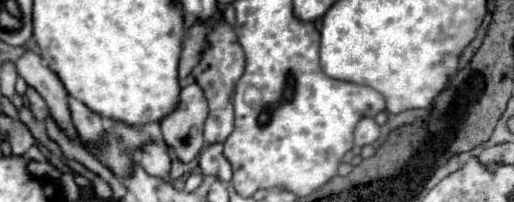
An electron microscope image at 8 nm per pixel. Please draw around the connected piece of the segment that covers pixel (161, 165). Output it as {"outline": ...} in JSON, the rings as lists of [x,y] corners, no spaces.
{"outline":[[[148,144],[142,148],[142,154],[140,154],[140,162],[142,162],[142,168],[152,174],[152,176],[158,176],[158,178],[164,178],[168,172],[170,172],[170,152],[166,146],[162,144]]]}

